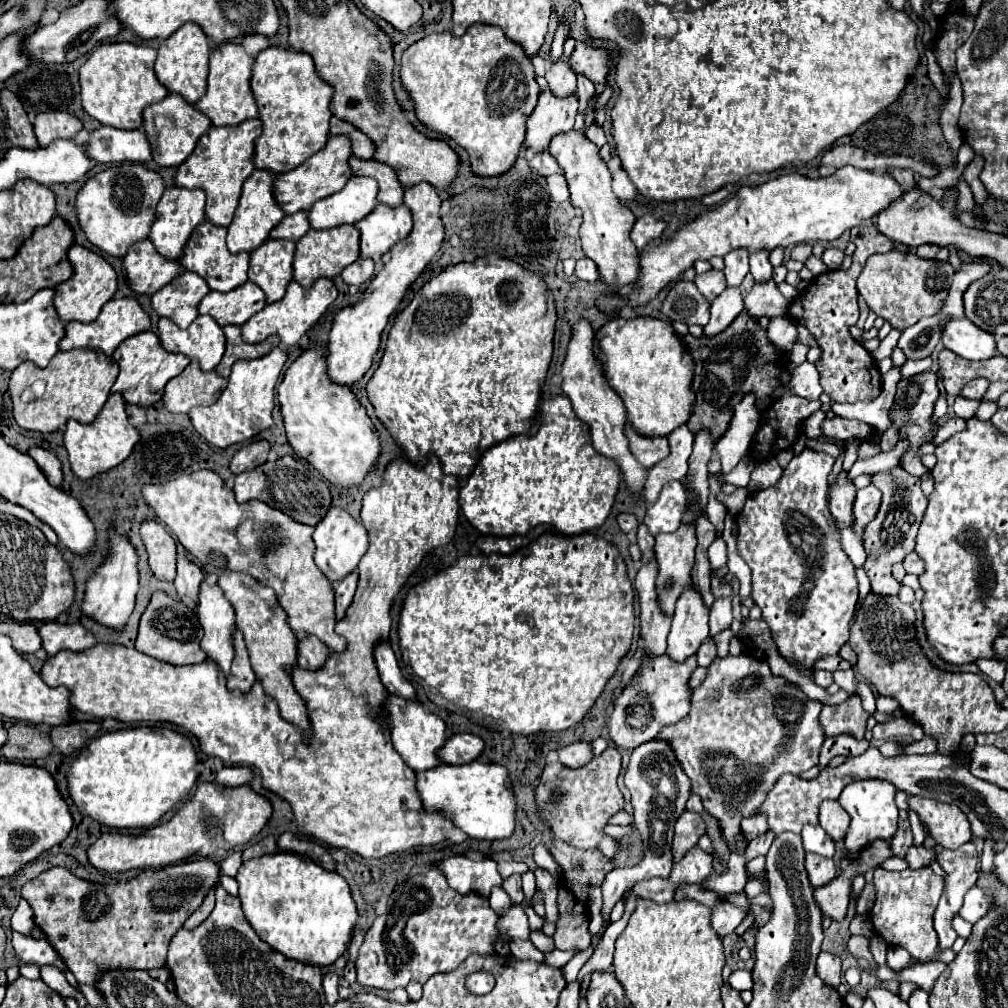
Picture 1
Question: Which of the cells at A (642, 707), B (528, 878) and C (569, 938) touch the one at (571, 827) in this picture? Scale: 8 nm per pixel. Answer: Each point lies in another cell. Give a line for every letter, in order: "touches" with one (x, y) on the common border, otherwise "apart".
A: touches (617, 747)
B: apart
C: touches (581, 848)

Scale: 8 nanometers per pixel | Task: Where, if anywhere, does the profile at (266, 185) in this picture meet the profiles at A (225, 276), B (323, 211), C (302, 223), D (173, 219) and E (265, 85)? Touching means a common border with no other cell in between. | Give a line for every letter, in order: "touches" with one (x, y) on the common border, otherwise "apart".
A: touches (228, 247)
B: apart
C: touches (276, 225)
D: apart
E: touches (266, 170)

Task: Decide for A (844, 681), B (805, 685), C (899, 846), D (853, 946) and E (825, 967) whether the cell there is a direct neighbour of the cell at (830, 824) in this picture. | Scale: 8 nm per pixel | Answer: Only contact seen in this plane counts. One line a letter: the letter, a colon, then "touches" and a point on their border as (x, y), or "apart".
A: apart
B: apart
C: apart
D: apart
E: apart

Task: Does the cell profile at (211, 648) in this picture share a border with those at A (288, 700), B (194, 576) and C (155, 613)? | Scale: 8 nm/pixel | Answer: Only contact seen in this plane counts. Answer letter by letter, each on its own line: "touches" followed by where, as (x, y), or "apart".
A: touches (230, 603)
B: touches (199, 590)
C: touches (203, 633)

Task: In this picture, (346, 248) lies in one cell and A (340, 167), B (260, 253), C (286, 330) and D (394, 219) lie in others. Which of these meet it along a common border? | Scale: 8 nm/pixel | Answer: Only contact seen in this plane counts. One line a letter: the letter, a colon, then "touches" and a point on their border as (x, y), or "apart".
A: apart
B: touches (293, 260)
C: touches (312, 284)
D: touches (359, 238)

